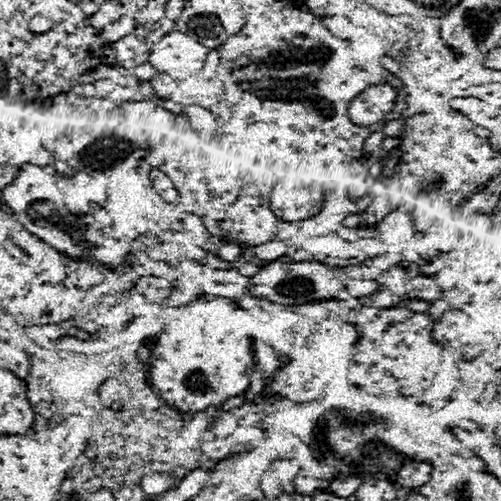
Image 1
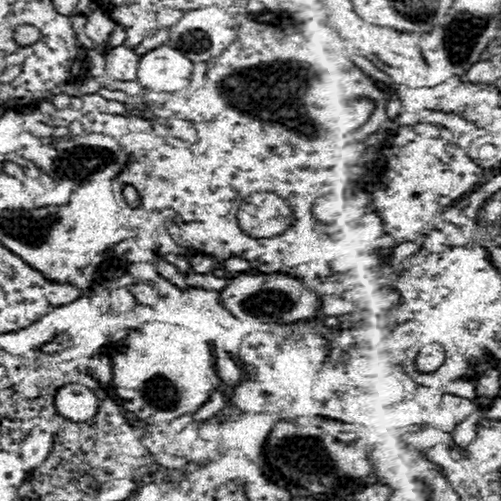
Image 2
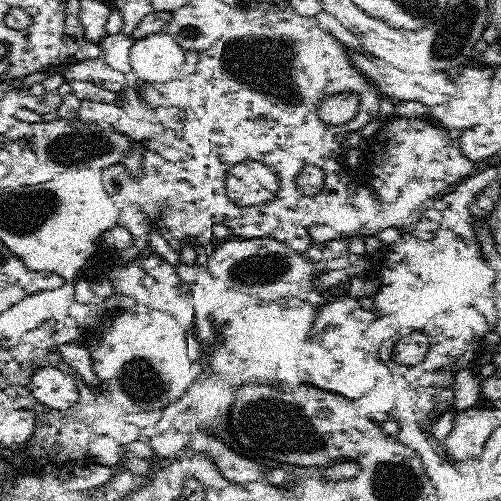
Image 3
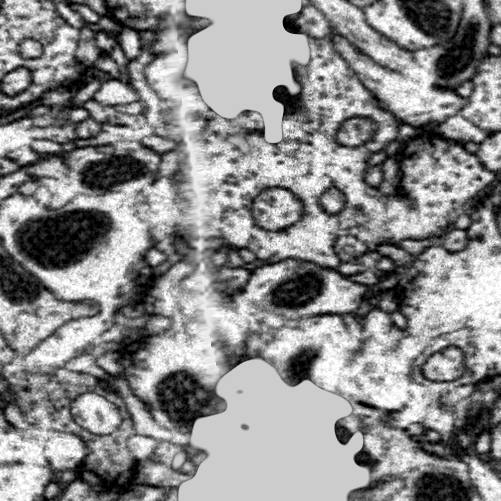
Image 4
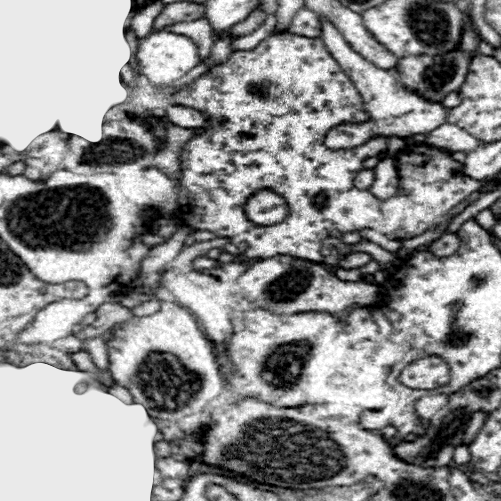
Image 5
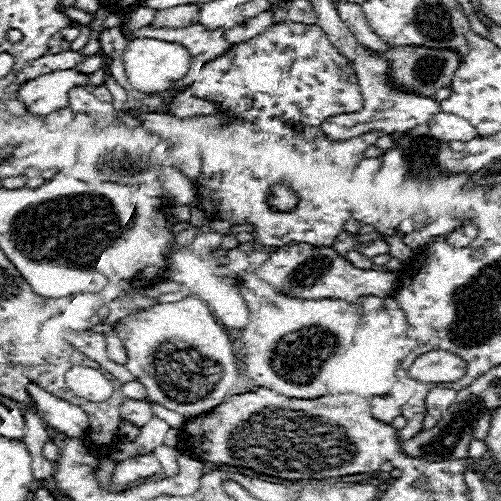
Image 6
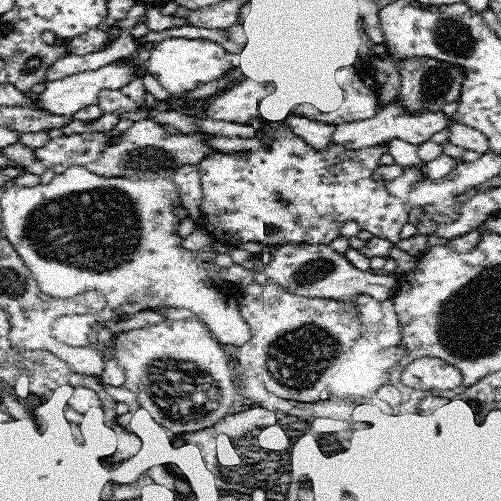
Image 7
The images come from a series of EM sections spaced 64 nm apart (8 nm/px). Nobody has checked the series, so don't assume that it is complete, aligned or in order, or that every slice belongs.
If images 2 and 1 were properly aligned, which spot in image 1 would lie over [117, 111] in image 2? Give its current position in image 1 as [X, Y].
[133, 98]

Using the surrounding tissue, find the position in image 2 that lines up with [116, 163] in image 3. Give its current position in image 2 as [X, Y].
[129, 174]

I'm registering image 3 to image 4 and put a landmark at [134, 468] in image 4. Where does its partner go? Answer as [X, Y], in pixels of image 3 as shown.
[88, 445]

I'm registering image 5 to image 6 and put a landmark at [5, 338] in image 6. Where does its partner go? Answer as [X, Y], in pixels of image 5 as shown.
[4, 326]

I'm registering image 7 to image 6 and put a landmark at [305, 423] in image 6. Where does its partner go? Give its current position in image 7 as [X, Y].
[301, 426]

